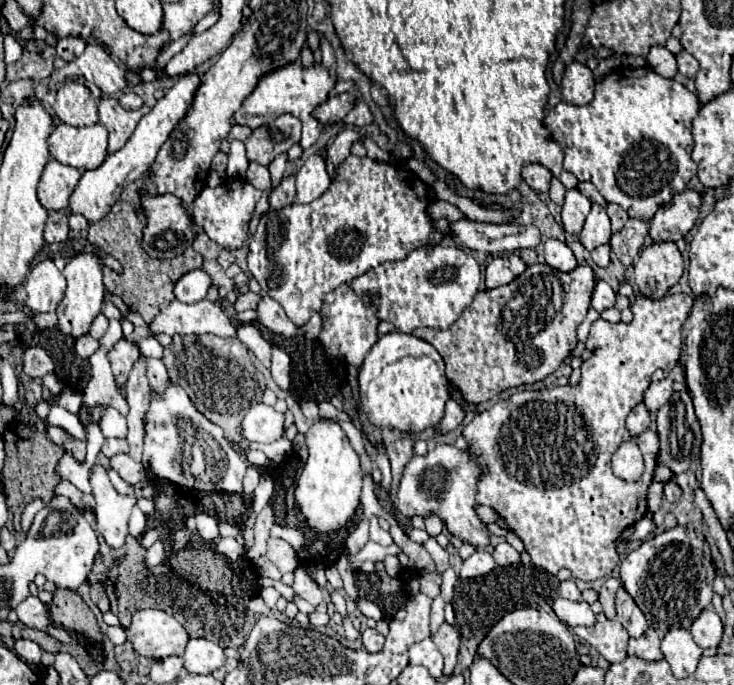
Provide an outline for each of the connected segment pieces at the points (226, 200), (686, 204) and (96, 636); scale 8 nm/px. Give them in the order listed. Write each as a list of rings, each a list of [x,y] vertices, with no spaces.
[[[223,180],[217,188],[205,188],[193,202],[193,218],[197,226],[199,216],[199,228],[209,236],[210,239],[228,250],[241,248],[247,240],[249,222],[255,210],[255,204],[261,198],[261,190],[251,186],[245,180]]]
[[[683,190],[673,196],[671,204],[659,208],[649,222],[653,242],[677,242],[695,226],[703,196],[697,190]]]
[[[57,588],[53,592],[53,602],[49,604],[49,614],[55,626],[63,626],[67,630],[75,630],[95,642],[103,640],[103,634],[97,626],[95,614],[83,602],[83,598],[67,588]]]

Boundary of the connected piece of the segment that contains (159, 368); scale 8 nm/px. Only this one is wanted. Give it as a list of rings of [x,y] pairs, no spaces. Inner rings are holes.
[[[145,358],[145,364],[147,364],[147,378],[149,378],[149,384],[151,384],[151,390],[163,392],[163,388],[167,388],[167,382],[169,382],[163,362],[153,360],[153,358]]]

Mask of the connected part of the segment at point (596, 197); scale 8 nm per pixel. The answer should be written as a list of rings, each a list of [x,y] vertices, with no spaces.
[[[579,182],[578,190],[586,196],[592,203],[599,204],[604,208],[607,205],[606,200],[601,194],[595,189],[595,186],[590,182]]]

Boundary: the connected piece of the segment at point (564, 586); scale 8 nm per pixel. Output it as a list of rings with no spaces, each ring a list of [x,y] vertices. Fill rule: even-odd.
[[[563,580],[559,586],[559,596],[567,598],[567,600],[583,600],[581,598],[581,590],[575,586],[573,580]]]

